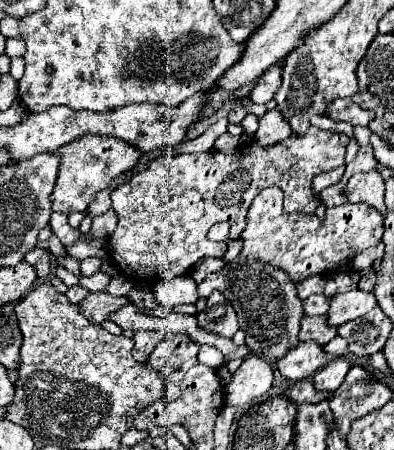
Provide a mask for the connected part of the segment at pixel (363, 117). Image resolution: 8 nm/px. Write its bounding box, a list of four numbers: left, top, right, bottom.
[325,98,373,126]

